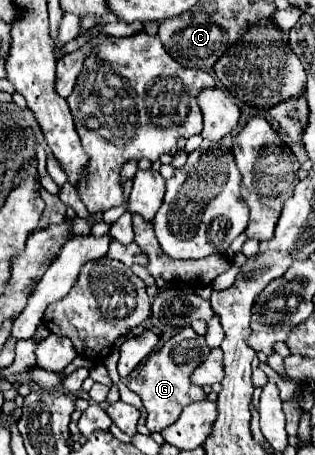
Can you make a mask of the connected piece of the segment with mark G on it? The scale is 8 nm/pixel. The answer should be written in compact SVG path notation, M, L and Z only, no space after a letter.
M189 326L181 328L171 340L163 344L163 348L147 358L143 368L135 378L131 378L129 388L143 400L143 406L147 410L147 428L151 433L161 432L169 424L176 422L183 410L183 406L203 400L205 392L197 386L191 386L189 376L199 366L201 360L207 360L211 348L205 342L205 336L195 334Z

